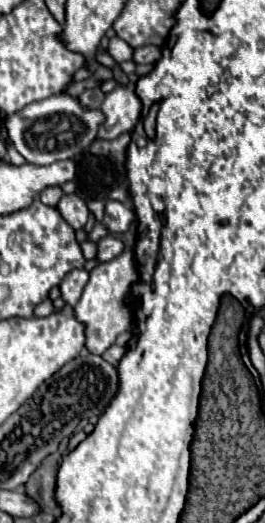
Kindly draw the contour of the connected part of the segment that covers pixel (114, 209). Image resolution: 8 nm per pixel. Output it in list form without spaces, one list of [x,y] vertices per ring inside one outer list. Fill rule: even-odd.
[[[107,201],[107,203],[105,203],[103,225],[105,225],[113,235],[119,235],[119,233],[129,231],[133,219],[135,219],[133,207],[127,207],[127,205],[121,203],[121,201]]]

